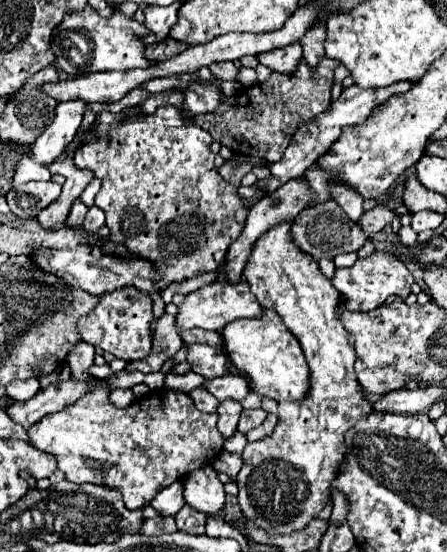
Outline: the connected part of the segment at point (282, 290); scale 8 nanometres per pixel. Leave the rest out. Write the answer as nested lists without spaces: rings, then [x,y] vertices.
[[[283,223],[267,231],[255,243],[253,253],[243,269],[243,277],[249,283],[253,295],[259,299],[259,303],[267,303],[269,307],[273,307],[283,319],[285,327],[299,339],[311,369],[311,389],[307,397],[299,403],[279,403],[279,421],[275,425],[275,431],[259,441],[247,443],[243,451],[243,469],[237,475],[237,501],[243,517],[257,523],[257,527],[261,529],[269,527],[271,533],[301,531],[319,515],[319,511],[331,499],[333,479],[337,479],[337,471],[345,461],[345,433],[357,425],[357,419],[363,419],[365,415],[369,415],[369,411],[373,411],[371,403],[363,395],[363,387],[357,383],[357,375],[353,369],[357,361],[353,337],[345,331],[337,315],[337,307],[341,305],[341,293],[319,271],[317,261],[297,249],[293,239],[289,237],[289,227],[291,223]]]

